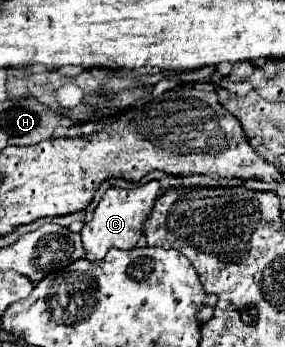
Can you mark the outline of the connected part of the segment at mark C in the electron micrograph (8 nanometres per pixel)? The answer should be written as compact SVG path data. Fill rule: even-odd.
M150 180L144 186L132 188L132 190L124 190L124 188L108 188L106 194L102 196L100 204L94 210L94 216L88 224L84 224L80 236L86 248L86 258L88 260L102 260L106 256L106 252L110 248L122 248L122 250L130 250L136 246L138 238L142 236L142 222L146 220L146 216L150 214L154 200L160 196L160 182L158 180Z

